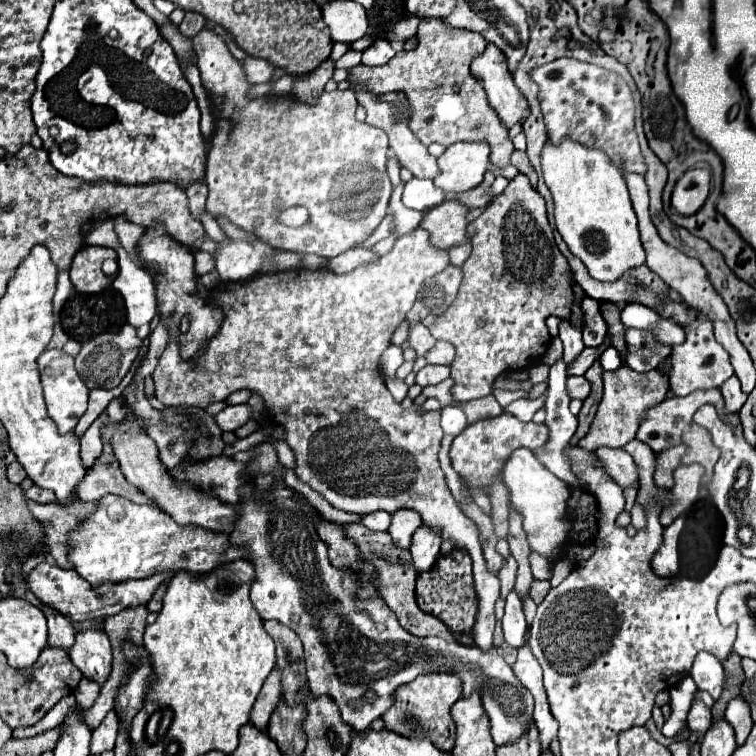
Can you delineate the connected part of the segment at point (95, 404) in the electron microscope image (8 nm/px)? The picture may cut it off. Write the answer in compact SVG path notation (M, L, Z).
M149 337L143 340L143 345L139 350L139 355L137 359L134 361L131 369L129 369L127 375L123 378L122 382L119 384L119 387L115 387L115 389L111 389L111 391L103 391L103 389L93 389L91 393L89 393L89 407L87 407L87 411L85 411L85 415L79 419L79 425L75 427L75 435L77 437L83 437L83 433L89 429L89 425L105 411L105 407L109 405L109 401L111 399L115 399L115 397L119 397L123 393L123 389L125 389L131 382L133 375L135 374L137 367L139 366L139 359L143 357L148 351L149 346Z

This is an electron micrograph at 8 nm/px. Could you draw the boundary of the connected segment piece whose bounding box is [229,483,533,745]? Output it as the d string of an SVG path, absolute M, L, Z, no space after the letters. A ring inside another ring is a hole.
M245 483L241 489L241 517L237 519L235 531L229 541L235 547L247 547L247 561L255 567L255 583L251 587L251 601L257 613L263 619L275 619L289 629L293 629L305 647L305 663L307 663L307 683L313 697L329 695L339 707L341 719L351 725L355 731L365 731L371 721L379 719L393 705L393 691L413 681L419 673L435 671L453 671L463 679L463 697L469 697L477 691L483 699L483 707L487 717L491 719L491 735L495 745L507 745L519 739L525 733L525 727L533 719L533 695L525 689L521 681L513 675L511 667L499 657L495 649L483 653L479 647L467 647L461 643L449 643L439 637L415 637L407 633L395 613L385 605L381 597L359 599L357 589L359 583L351 571L335 569L327 557L327 545L319 539L313 521L299 509L297 497L277 499L273 503L263 503L253 489L253 483ZM365 691L373 691L377 695L375 701L363 701Z

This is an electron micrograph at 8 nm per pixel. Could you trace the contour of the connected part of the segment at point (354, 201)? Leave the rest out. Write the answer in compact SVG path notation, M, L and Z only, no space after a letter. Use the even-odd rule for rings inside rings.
M203 29L191 41L199 57L197 67L201 71L203 87L211 97L213 113L217 119L217 127L211 135L211 151L207 155L205 171L209 185L207 211L213 217L229 217L237 227L263 237L277 249L295 253L315 253L319 257L333 259L347 249L361 245L383 221L393 185L385 171L389 151L387 135L383 129L369 123L359 123L355 119L355 91L337 89L333 93L323 93L313 107L277 95L247 99L247 89L251 85L245 79L241 63L231 57L225 41L211 29ZM295 205L309 209L307 225L299 229L281 225L277 221L277 215L285 211L285 207Z

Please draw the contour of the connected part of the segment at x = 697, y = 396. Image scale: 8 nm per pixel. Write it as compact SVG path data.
M705 389L705 391L693 391L693 393L689 393L687 397L669 397L669 399L665 399L663 403L655 405L653 409L647 409L647 413L645 413L645 417L641 419L641 425L639 425L639 429L637 429L637 439L639 439L641 443L647 443L647 445L653 449L653 453L659 453L659 451L669 449L669 447L673 447L673 445L679 445L679 443L681 443L681 431L691 425L695 411L697 411L703 403L713 403L713 405L717 405L717 411L721 413L721 417L723 417L725 421L729 421L731 425L739 425L739 417L737 417L737 415L727 415L727 411L723 409L721 391L719 391L719 389Z

